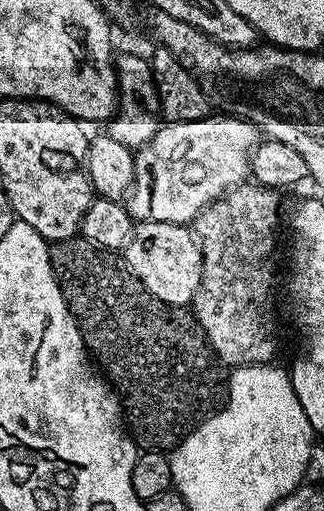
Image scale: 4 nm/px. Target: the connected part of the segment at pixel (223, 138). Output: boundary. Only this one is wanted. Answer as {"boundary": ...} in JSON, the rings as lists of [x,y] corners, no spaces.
{"boundary":[[[225,113],[215,117],[184,121],[167,122],[159,126],[156,137],[144,146],[137,148],[134,156],[134,184],[124,200],[124,206],[131,220],[160,221],[161,223],[193,224],[194,218],[210,203],[217,201],[232,187],[241,187],[251,178],[250,156],[260,142],[260,132],[247,119],[231,117]]]}

